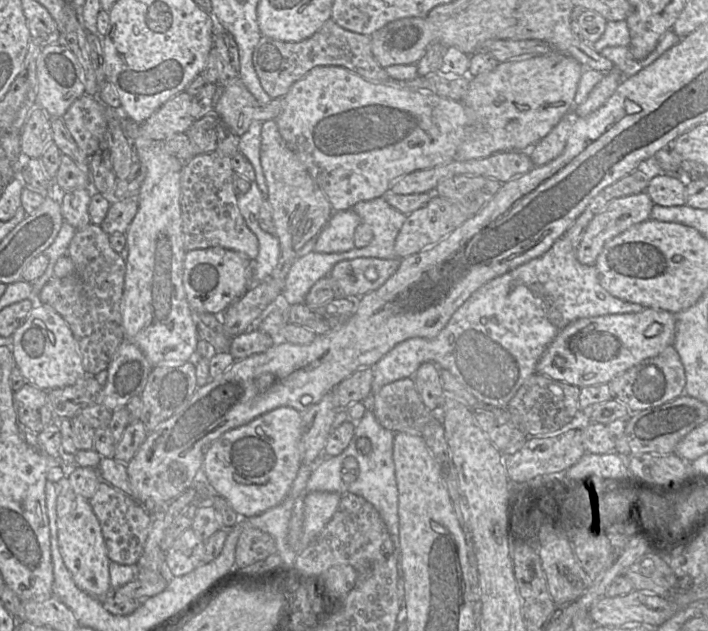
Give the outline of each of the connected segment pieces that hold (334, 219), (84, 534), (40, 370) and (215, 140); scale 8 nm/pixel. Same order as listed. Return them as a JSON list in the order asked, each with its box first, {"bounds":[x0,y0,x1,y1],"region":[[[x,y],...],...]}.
[{"bounds":[313,208,362,253],"region":[[[352,208],[334,211],[317,235],[313,250],[319,253],[337,253],[355,248],[354,232],[360,223],[362,219]]]},{"bounds":[57,476,113,601],"region":[[[67,476],[64,477],[58,484],[57,496],[57,530],[58,530],[58,545],[66,568],[69,570],[72,579],[76,586],[88,594],[89,596],[103,601],[113,591],[110,584],[109,563],[110,559],[107,556],[107,548],[102,535],[100,523],[93,512],[89,500],[76,494],[69,483]]]},{"bounds":[9,304,86,391],"region":[[[37,304],[26,321],[13,333],[9,345],[15,364],[22,372],[26,383],[50,391],[76,384],[86,376],[79,345],[63,317],[51,306]]]},{"bounds":[184,112,229,155],"region":[[[216,112],[206,114],[194,121],[184,132],[188,136],[193,155],[213,152],[229,137],[229,131]]]}]

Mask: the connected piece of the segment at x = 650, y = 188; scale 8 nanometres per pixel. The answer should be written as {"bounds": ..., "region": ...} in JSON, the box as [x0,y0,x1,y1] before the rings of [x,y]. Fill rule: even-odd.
{"bounds":[645,173,686,206],"region":[[[662,173],[650,179],[645,191],[656,205],[681,206],[686,205],[685,183],[681,175]]]}

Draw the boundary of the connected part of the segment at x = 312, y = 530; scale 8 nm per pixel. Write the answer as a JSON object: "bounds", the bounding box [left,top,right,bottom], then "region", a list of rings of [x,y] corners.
{"bounds":[301,492,341,547],"region":[[[311,492],[304,499],[301,542],[303,547],[324,529],[338,508],[341,496],[334,492]]]}

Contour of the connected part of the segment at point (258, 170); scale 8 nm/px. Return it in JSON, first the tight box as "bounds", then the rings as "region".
{"bounds":[237,120,268,198],"region":[[[255,120],[248,130],[237,138],[238,150],[247,157],[255,171],[255,181],[267,198],[268,186],[260,162],[261,129],[264,121]]]}

